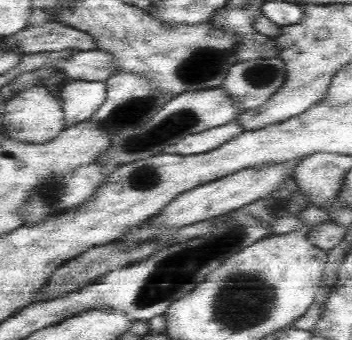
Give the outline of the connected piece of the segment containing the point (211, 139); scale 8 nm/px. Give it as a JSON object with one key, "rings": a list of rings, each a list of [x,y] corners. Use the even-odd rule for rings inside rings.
{"rings":[[[235,119],[231,123],[219,125],[219,127],[211,127],[209,131],[187,135],[177,145],[165,147],[163,155],[183,155],[183,157],[189,157],[189,155],[207,155],[207,153],[211,153],[211,151],[231,143],[231,139],[235,139],[235,137],[239,137],[243,133],[245,133],[243,125],[239,125],[237,119]]]}

